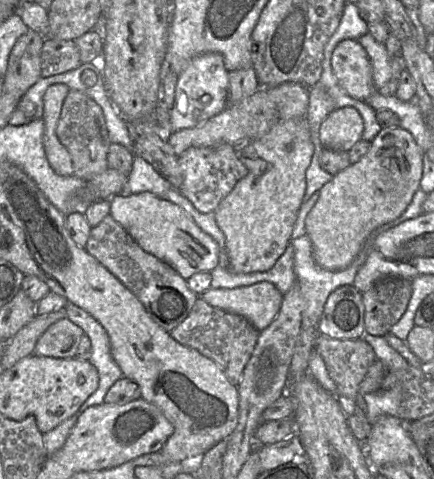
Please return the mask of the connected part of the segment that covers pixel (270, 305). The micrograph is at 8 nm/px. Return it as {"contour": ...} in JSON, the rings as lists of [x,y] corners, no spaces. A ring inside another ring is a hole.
{"contour":[[[270,282],[232,289],[208,289],[202,296],[211,306],[247,319],[258,331],[266,329],[278,315],[283,294]]]}

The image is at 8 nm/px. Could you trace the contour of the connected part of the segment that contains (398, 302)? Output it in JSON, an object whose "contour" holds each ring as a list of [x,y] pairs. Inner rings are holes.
{"contour":[[[396,276],[383,277],[363,293],[365,333],[382,337],[398,323],[412,295],[412,280]]]}

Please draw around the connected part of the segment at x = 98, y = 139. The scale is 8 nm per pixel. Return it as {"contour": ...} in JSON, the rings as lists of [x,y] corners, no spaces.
{"contour":[[[70,89],[62,106],[56,133],[73,162],[73,175],[85,181],[104,172],[109,166],[107,153],[111,144],[101,106],[85,93]]]}

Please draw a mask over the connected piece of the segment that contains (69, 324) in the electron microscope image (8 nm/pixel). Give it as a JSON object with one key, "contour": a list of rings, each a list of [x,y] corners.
{"contour":[[[66,317],[60,319],[40,336],[34,354],[53,358],[73,358],[83,334],[83,329]]]}

